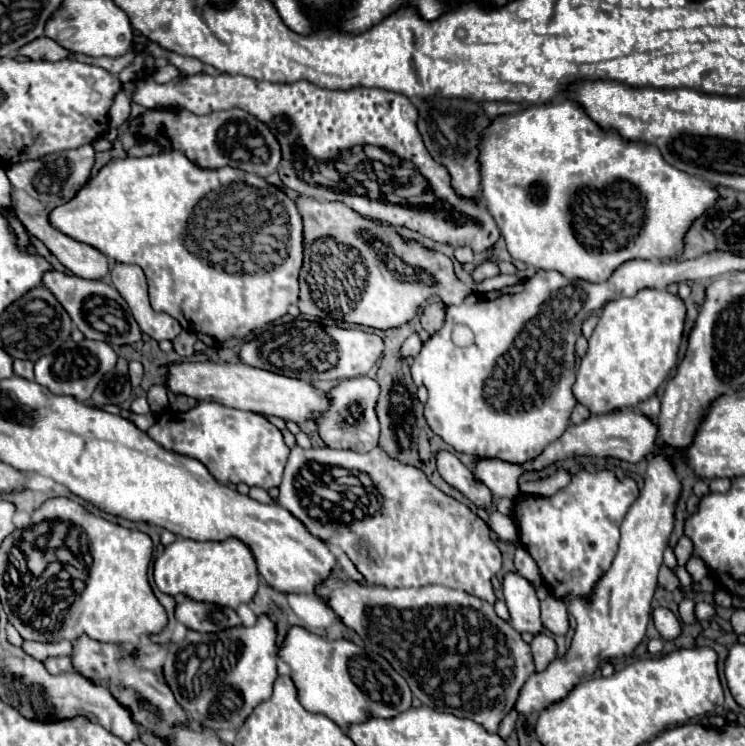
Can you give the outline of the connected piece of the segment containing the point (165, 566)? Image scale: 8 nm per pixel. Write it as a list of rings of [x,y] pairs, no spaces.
[[[177,538],[155,560],[153,580],[163,594],[185,594],[197,602],[215,602],[219,606],[237,608],[239,604],[251,602],[255,596],[259,572],[253,554],[237,538],[229,538],[225,542],[195,542]]]

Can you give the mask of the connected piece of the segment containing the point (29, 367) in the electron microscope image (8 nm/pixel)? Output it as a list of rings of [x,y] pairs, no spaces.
[[[15,360],[13,362],[13,372],[25,380],[33,380],[33,362],[27,360]]]

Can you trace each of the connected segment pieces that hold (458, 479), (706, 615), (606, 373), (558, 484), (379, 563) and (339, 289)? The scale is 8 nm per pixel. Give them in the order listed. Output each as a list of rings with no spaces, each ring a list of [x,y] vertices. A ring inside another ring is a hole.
[[[439,450],[437,454],[437,470],[441,474],[441,478],[451,484],[453,488],[461,490],[471,502],[475,502],[479,508],[485,508],[491,502],[491,492],[479,484],[471,472],[471,468],[467,468],[461,460],[457,460],[451,452],[447,450]]]
[[[697,602],[695,604],[695,618],[697,618],[697,622],[709,620],[713,614],[715,614],[715,608],[711,604],[707,604],[707,602]]]
[[[639,290],[633,298],[615,298],[605,304],[599,324],[589,338],[587,354],[577,368],[573,396],[593,414],[637,408],[651,398],[677,364],[683,336],[685,304],[667,290]]]
[[[559,470],[557,474],[537,480],[537,482],[523,482],[521,484],[521,492],[523,494],[539,494],[539,496],[555,496],[559,490],[563,490],[569,484],[571,476],[563,470]]]
[[[293,446],[279,490],[279,504],[295,514],[315,538],[339,544],[369,584],[387,588],[441,584],[495,604],[491,579],[501,570],[501,552],[489,536],[491,528],[465,504],[437,490],[419,468],[399,464],[379,446],[365,454]],[[313,462],[365,472],[377,488],[377,502],[363,506],[363,518],[319,518],[319,502],[347,502],[347,498],[329,490],[311,472]]]
[[[301,196],[297,208],[305,226],[305,260],[299,274],[301,294],[297,302],[301,314],[327,318],[329,312],[339,322],[389,330],[409,322],[417,308],[431,296],[439,296],[451,306],[471,294],[471,288],[455,278],[449,256],[429,252],[417,242],[403,242],[393,228],[377,226],[341,202],[321,202]]]

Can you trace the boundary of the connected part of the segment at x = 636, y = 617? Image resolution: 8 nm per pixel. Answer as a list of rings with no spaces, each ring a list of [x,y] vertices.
[[[655,456],[647,464],[645,488],[621,524],[619,552],[611,568],[607,574],[603,574],[603,578],[599,578],[595,590],[591,590],[587,598],[575,598],[573,594],[563,596],[563,604],[575,616],[577,628],[571,640],[571,648],[563,656],[555,656],[555,660],[551,660],[545,670],[533,672],[521,688],[515,710],[525,718],[525,730],[529,730],[529,718],[533,714],[553,706],[559,702],[559,698],[567,698],[567,694],[585,676],[595,674],[601,658],[607,654],[615,654],[615,658],[629,656],[643,640],[651,614],[651,598],[657,588],[657,572],[663,564],[663,550],[673,530],[673,512],[679,494],[681,482],[675,470],[663,456]]]

